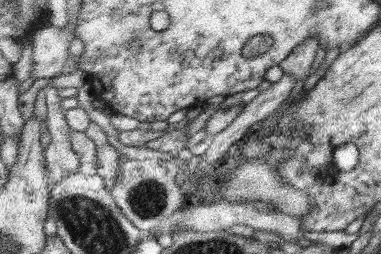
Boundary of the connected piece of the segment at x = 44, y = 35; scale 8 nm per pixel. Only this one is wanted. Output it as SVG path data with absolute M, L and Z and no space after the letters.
M54 26L39 28L34 32L34 36L31 36L32 41L32 75L35 81L44 83L44 80L51 80L54 77L58 77L66 64L69 56L69 44L74 38L75 30L71 26L67 26L65 29L59 29Z

